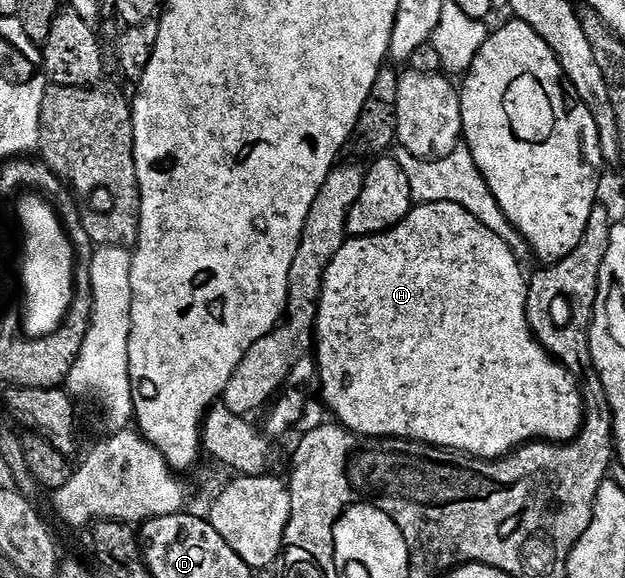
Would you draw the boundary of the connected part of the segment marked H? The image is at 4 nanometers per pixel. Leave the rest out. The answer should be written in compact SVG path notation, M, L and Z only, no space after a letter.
M453 202L416 203L412 207L411 213L397 226L390 228L388 232L382 232L376 236L356 236L344 240L341 250L337 250L337 254L333 254L333 262L329 262L329 266L325 270L323 289L319 294L319 313L315 319L313 355L318 368L317 384L323 387L321 400L325 405L326 411L338 423L357 436L387 436L391 440L415 440L418 444L429 444L433 448L445 448L476 460L500 460L501 457L508 456L515 449L522 448L523 445L532 442L550 442L560 445L566 444L568 440L574 440L575 435L583 429L583 417L585 415L583 410L583 389L579 387L579 381L575 379L575 375L539 345L539 340L535 337L535 333L532 332L527 321L527 286L529 280L526 275L523 277L523 268L519 264L522 264L520 257L515 256L511 247L501 238L497 238L497 234L493 234L493 230L489 230L489 226L485 226L485 222L473 218L473 214L469 214L469 210L465 210Z

